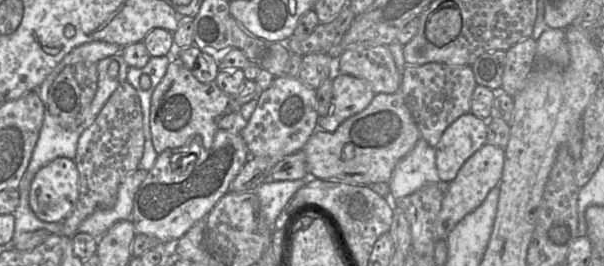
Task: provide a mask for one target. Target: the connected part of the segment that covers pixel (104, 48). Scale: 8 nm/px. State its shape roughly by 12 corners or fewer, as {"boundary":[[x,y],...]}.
{"boundary":[[91,41],[71,50],[40,84],[43,103],[50,85],[66,65],[79,60],[97,64],[123,55],[124,45]]}

